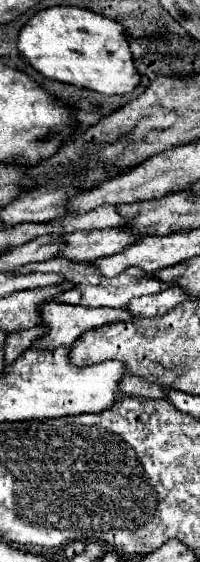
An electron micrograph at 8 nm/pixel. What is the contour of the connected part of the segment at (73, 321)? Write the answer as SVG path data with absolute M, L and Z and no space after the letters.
M46 301L40 305L44 313L44 325L48 333L36 341L40 349L56 349L56 347L70 347L82 333L96 329L100 325L112 321L128 321L132 313L128 309L110 309L110 307L82 307L82 305L68 305Z

